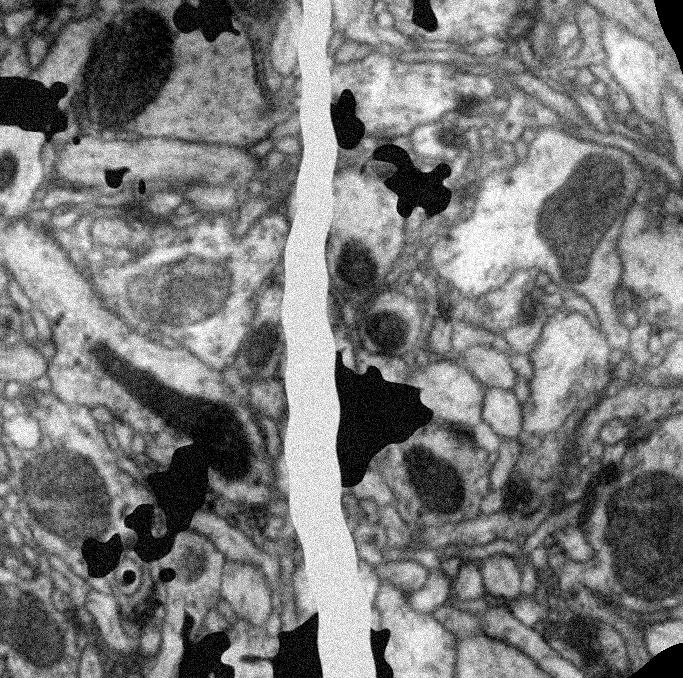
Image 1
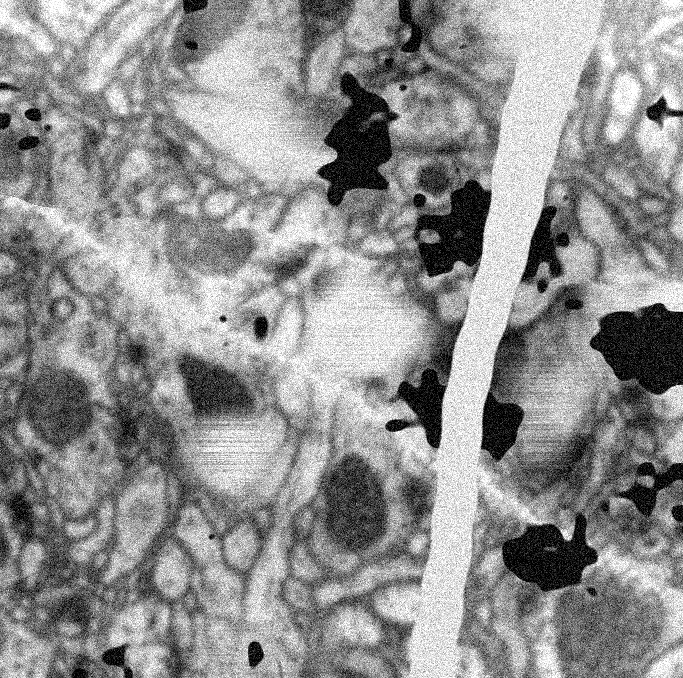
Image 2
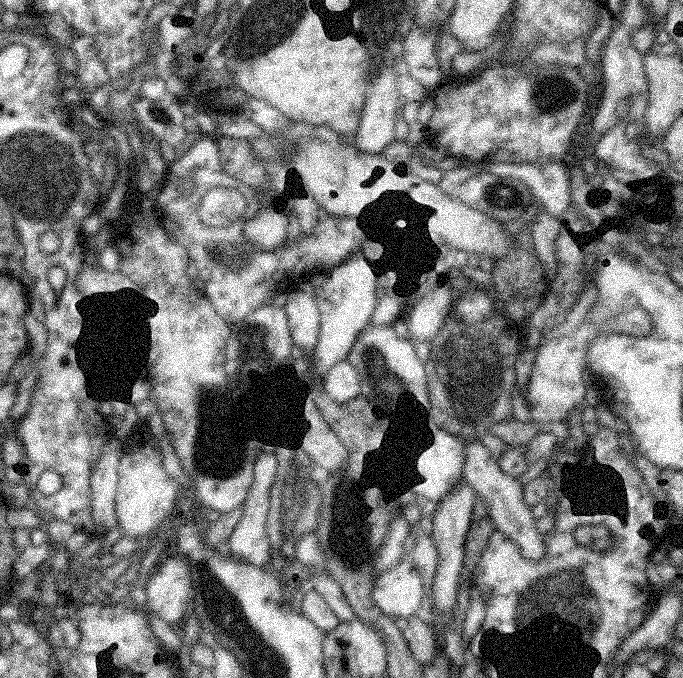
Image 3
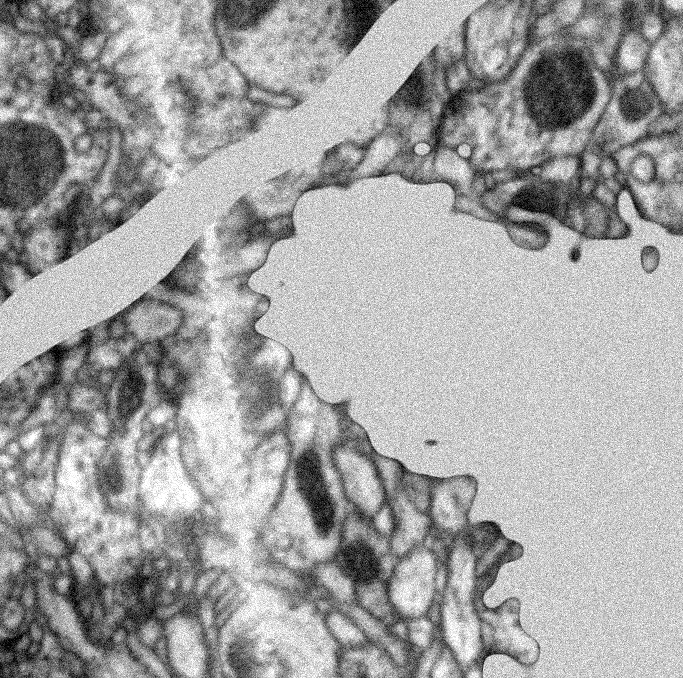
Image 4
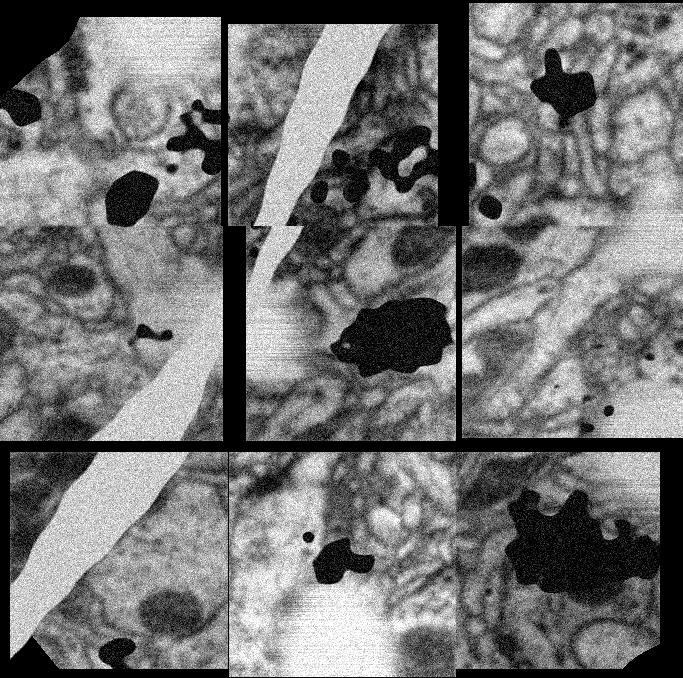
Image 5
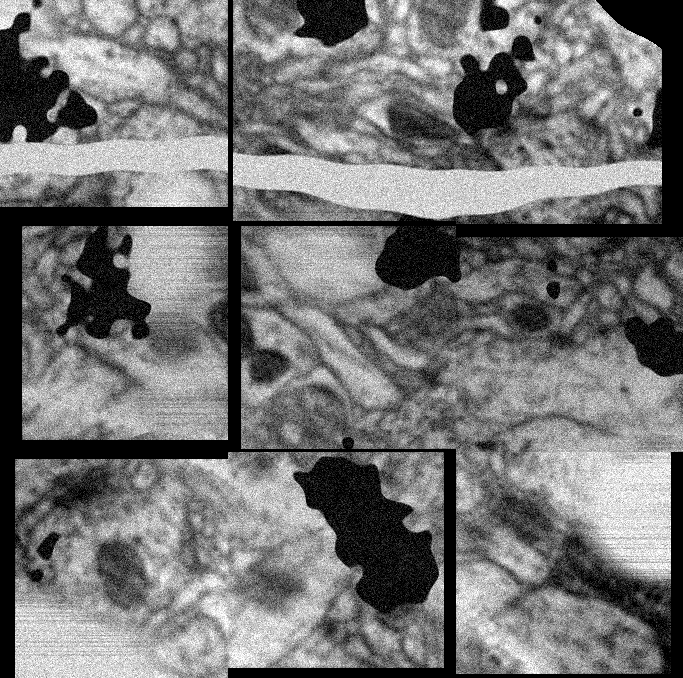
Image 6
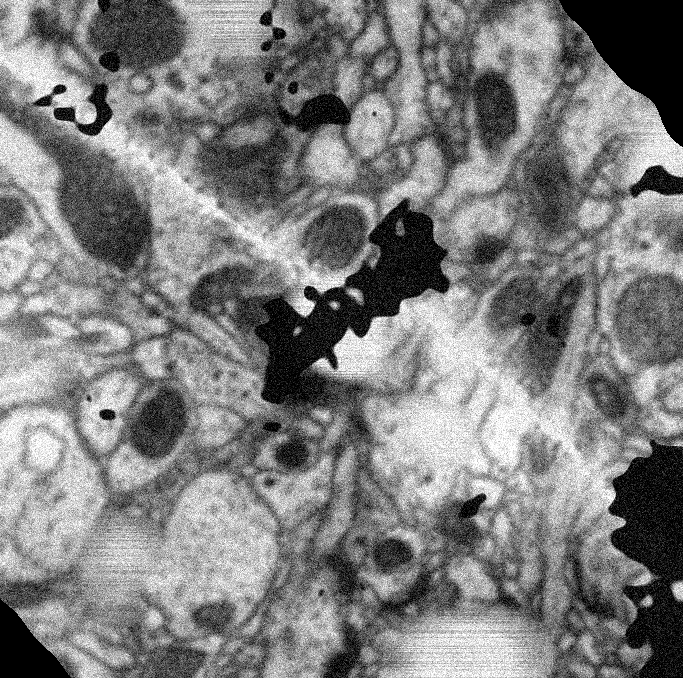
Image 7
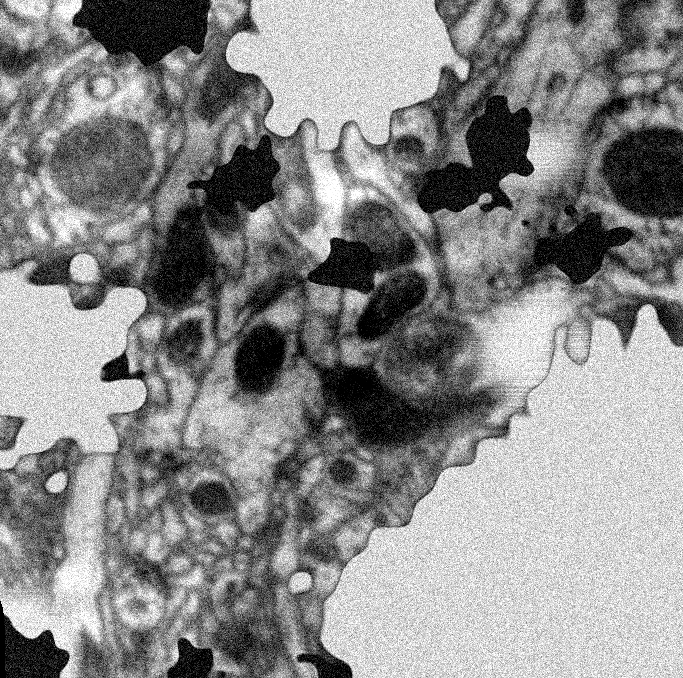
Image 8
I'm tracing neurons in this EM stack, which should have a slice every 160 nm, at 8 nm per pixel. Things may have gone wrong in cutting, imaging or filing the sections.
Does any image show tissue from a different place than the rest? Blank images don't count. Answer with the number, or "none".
none

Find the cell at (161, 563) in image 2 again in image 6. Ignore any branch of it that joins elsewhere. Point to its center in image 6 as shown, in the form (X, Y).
(110, 12)

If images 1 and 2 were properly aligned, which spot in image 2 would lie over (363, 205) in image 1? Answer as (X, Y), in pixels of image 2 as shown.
(322, 201)

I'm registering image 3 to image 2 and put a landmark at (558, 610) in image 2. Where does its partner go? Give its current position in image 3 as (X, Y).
(510, 601)

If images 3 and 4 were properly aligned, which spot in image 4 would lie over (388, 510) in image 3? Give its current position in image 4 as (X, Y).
(396, 512)

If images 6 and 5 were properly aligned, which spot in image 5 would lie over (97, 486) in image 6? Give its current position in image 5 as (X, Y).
(295, 56)

